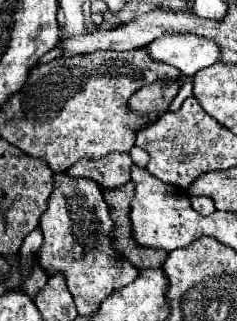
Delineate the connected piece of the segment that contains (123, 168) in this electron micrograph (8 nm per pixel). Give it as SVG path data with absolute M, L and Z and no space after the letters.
M111 152L99 160L79 160L67 174L71 178L91 178L101 190L111 190L127 184L131 180L131 156L121 152Z

